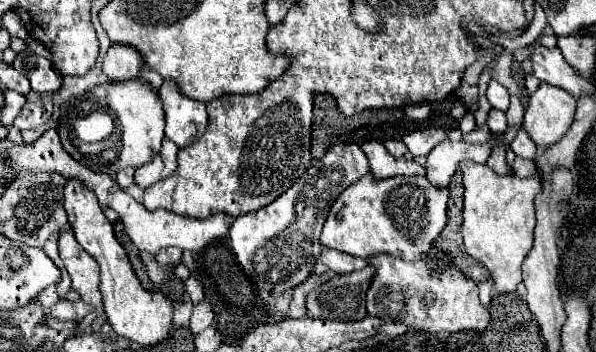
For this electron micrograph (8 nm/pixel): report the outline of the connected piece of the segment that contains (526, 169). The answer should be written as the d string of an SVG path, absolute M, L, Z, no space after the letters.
M515 157L515 161L513 161L513 173L517 177L533 177L533 175L537 175L537 165L535 165L533 159Z

